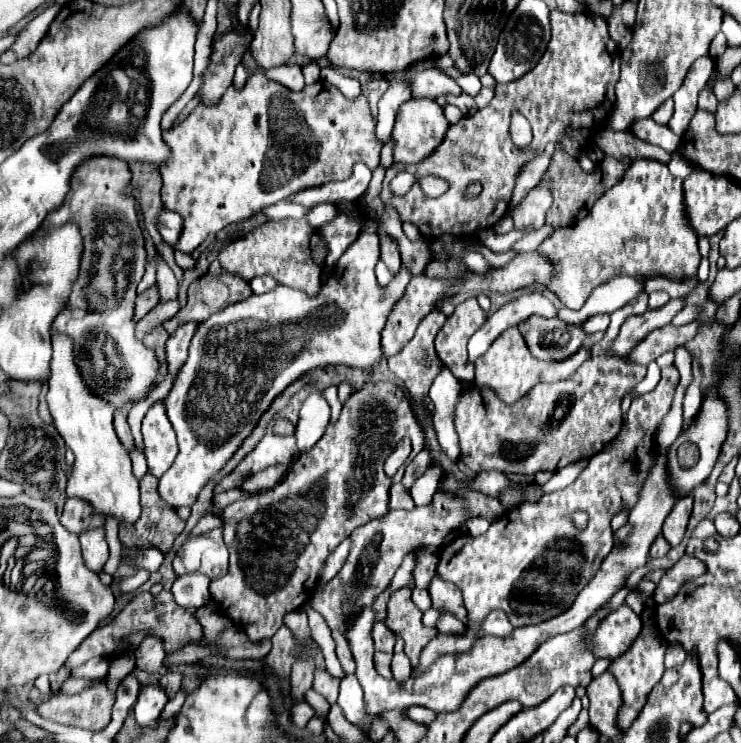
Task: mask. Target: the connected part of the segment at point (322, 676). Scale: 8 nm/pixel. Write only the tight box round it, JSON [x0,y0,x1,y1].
[314,670,340,704]

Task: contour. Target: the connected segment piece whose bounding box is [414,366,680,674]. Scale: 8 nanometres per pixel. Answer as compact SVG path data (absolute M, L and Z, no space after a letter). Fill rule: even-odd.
M668 366L662 370L660 382L650 394L632 400L616 442L592 456L574 484L544 494L540 502L528 502L528 506L506 512L504 518L492 522L482 536L456 536L438 550L438 576L462 590L470 626L462 638L438 634L434 642L422 650L420 668L414 674L426 670L440 654L470 650L474 642L472 628L494 608L502 608L512 626L526 626L550 620L572 606L578 592L592 580L600 562L612 550L612 516L624 504L632 506L632 502L636 502L636 494L652 468L654 434L670 410L678 378L676 366ZM576 510L588 512L590 522L586 530L576 530L566 520L566 516Z

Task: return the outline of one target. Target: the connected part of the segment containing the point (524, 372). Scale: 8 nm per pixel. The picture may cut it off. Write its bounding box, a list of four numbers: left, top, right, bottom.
[476,326,590,402]

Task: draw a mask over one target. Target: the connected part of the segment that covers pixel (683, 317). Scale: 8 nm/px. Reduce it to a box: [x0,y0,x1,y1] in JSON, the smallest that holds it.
[671,306,699,326]

